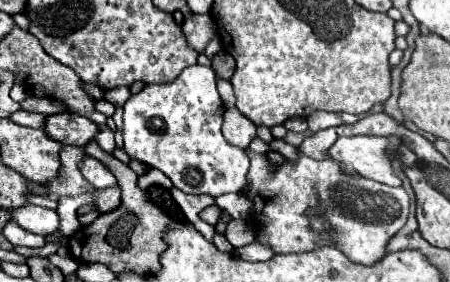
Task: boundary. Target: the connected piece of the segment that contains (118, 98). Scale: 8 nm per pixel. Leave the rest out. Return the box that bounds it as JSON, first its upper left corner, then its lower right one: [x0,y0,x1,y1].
[105,87,131,107]

